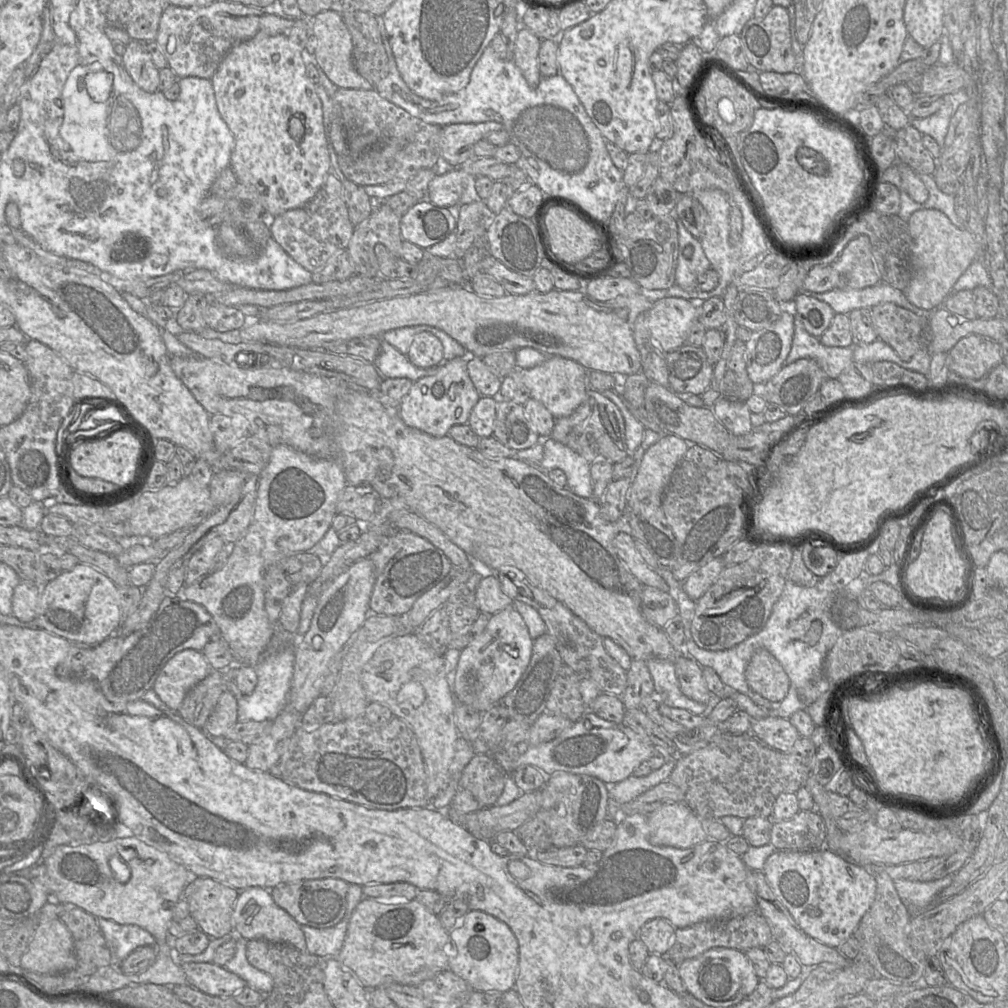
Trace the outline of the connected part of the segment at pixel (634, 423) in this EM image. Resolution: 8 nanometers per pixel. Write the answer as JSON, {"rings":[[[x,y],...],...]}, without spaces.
{"rings":[[[613,390],[598,391],[610,399],[620,410],[625,423],[625,437],[628,456],[633,456],[636,462],[641,462],[643,455],[653,444],[666,434],[657,433],[645,427],[632,415],[622,398]]]}

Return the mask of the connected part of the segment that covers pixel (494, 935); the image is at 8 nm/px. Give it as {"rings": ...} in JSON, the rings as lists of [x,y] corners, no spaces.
{"rings":[[[469,910],[460,923],[449,931],[449,937],[457,947],[457,955],[449,958],[449,970],[465,980],[473,990],[506,992],[515,988],[519,964],[519,944],[515,934],[506,923],[483,911]]]}

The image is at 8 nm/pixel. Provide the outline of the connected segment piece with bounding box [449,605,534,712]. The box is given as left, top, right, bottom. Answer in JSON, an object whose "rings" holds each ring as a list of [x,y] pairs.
{"rings":[[[514,605],[491,615],[483,633],[461,651],[455,672],[449,674],[456,701],[479,712],[498,704],[525,672],[532,656],[533,641]]]}

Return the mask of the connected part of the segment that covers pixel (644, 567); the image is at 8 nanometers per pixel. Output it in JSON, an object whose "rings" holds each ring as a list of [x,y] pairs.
{"rings":[[[620,532],[613,540],[613,545],[620,559],[629,571],[644,585],[655,587],[663,592],[670,588],[665,580],[643,560],[635,548],[635,539],[626,532]]]}

